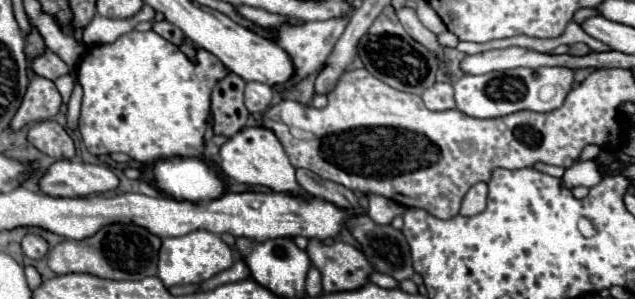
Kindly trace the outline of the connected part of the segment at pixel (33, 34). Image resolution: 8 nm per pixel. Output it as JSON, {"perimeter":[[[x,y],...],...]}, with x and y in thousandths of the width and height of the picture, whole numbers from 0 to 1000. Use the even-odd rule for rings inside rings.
{"perimeter":[[[49,87],[49,107],[39,120],[39,187],[43,187],[43,207],[46,207],[46,221],[43,221],[43,247],[46,247],[46,261],[55,261],[55,241],[49,234],[49,207],[55,201],[55,194],[61,194],[68,174],[71,174],[71,134],[68,134],[68,120],[61,114],[61,100],[55,94],[55,87]]]}

